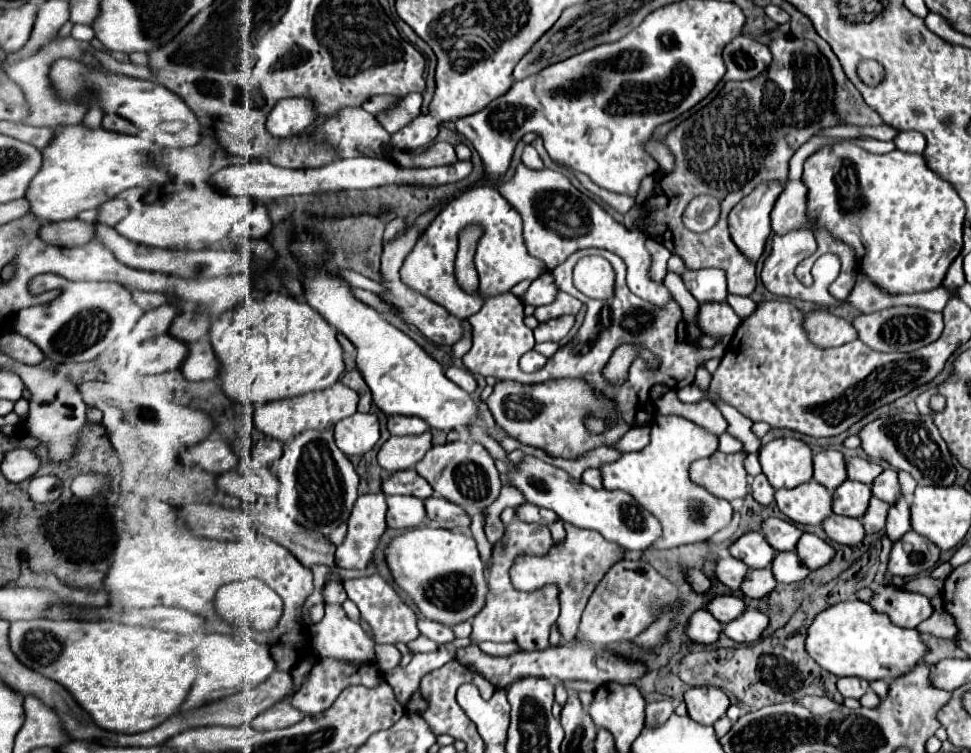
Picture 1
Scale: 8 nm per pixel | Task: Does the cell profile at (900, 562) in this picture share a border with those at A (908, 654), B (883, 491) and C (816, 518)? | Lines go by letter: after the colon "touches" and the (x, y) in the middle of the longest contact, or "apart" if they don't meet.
A: apart
B: apart
C: apart

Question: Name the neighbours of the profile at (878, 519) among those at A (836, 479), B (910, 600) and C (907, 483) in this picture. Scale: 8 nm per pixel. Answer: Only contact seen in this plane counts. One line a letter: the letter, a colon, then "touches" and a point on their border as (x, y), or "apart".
A: apart
B: apart
C: apart

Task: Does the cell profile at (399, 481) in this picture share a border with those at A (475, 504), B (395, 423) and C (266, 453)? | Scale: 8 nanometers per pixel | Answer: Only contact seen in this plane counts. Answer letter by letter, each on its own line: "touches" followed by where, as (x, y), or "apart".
A: touches (425, 479)
B: apart
C: apart

